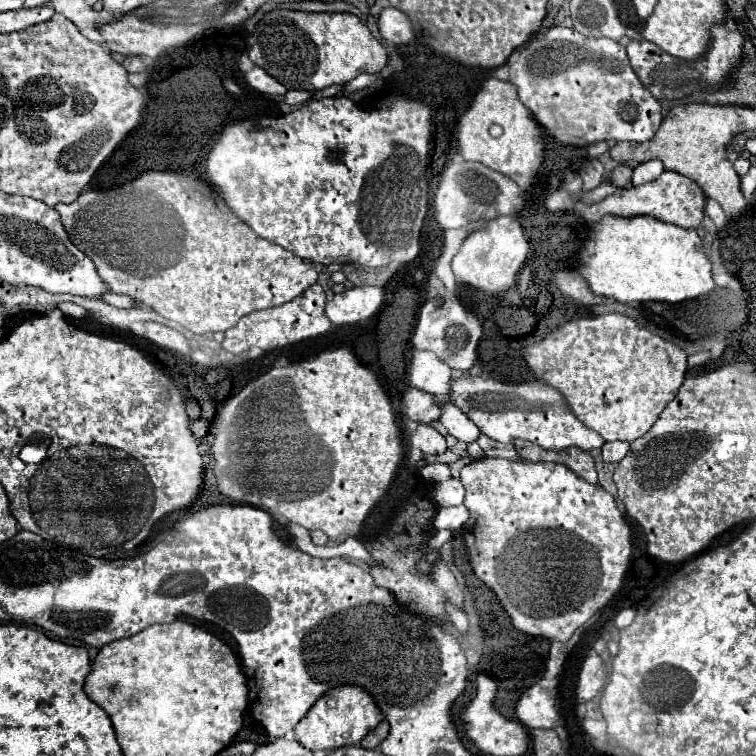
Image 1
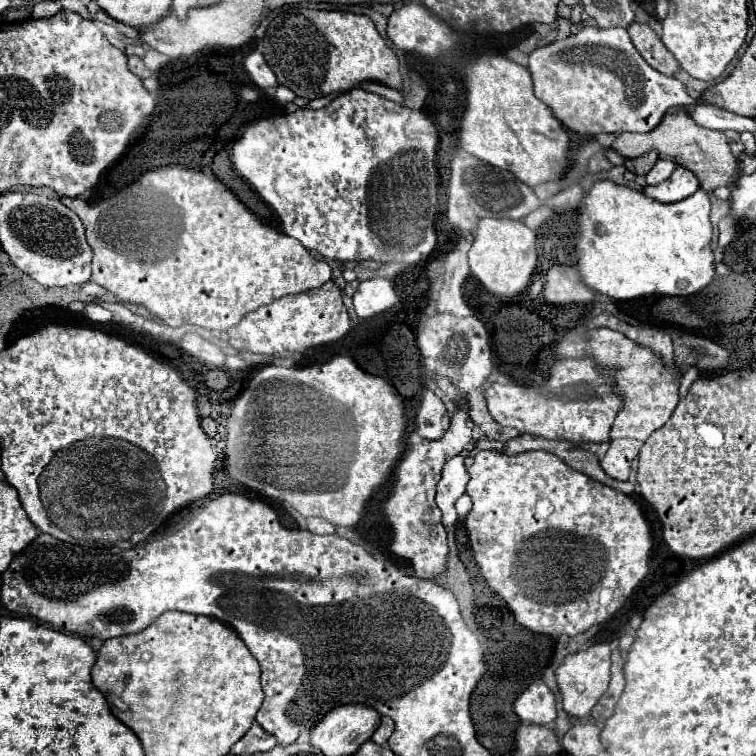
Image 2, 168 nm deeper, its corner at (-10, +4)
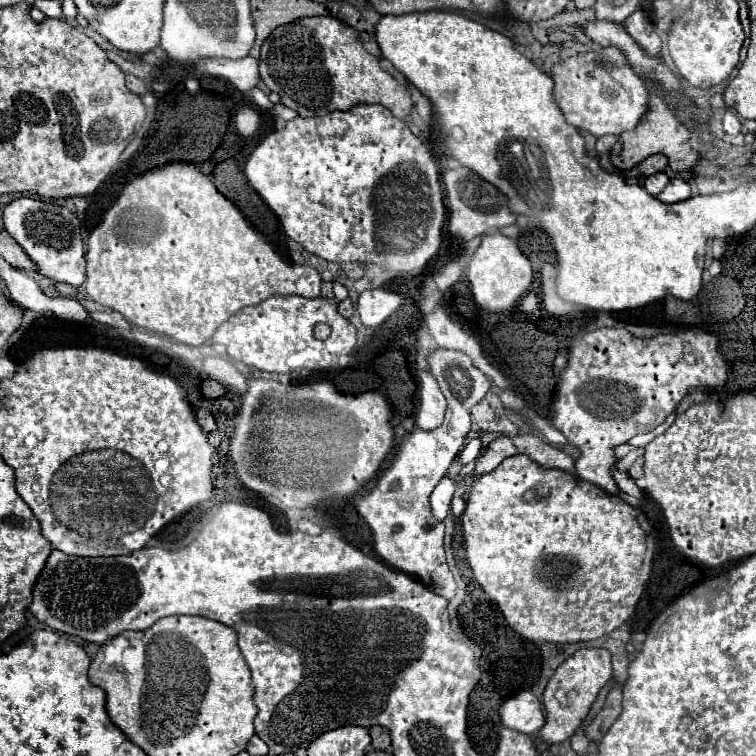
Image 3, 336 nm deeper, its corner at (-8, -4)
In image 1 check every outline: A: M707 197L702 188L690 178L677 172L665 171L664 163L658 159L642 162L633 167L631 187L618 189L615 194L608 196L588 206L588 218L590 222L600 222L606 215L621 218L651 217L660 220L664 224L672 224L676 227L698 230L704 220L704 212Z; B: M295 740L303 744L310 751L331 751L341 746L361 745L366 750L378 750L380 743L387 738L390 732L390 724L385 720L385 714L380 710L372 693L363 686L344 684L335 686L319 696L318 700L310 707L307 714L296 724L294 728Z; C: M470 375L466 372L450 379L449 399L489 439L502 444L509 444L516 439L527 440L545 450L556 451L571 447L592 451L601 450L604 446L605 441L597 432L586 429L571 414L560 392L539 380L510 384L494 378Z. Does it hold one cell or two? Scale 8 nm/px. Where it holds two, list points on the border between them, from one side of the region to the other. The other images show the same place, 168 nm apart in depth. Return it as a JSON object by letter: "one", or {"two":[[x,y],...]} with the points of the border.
{"A":{"two":[[664,171],[654,179],[637,185],[631,185]]},"B":{"two":[[384,719],[360,741],[361,744]]},"C":"one"}

